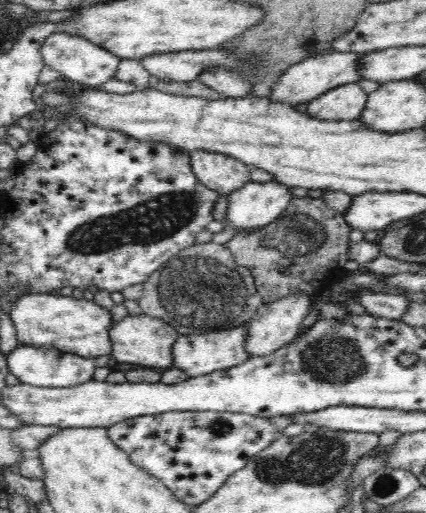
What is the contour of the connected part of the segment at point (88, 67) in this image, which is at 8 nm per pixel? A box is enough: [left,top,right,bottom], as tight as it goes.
[41,33,121,88]

